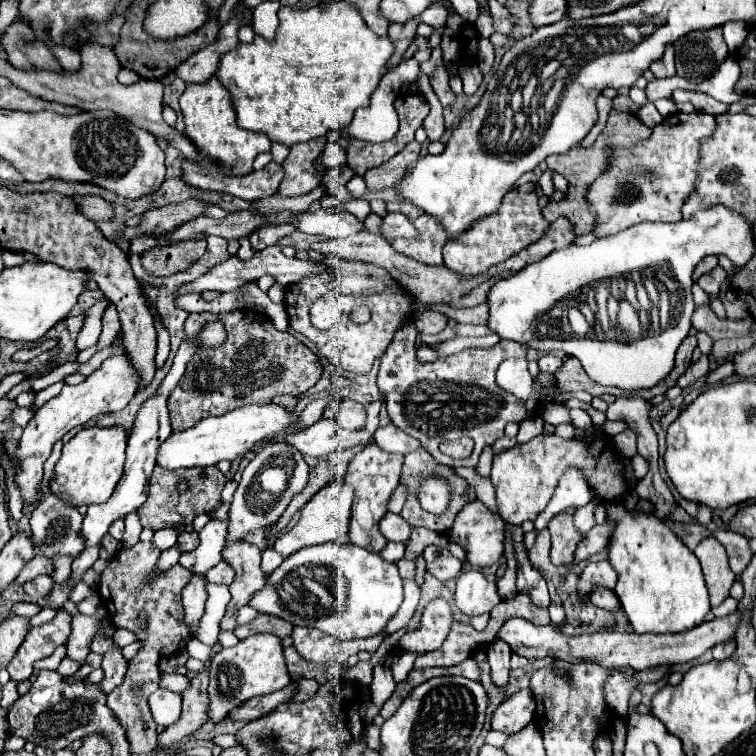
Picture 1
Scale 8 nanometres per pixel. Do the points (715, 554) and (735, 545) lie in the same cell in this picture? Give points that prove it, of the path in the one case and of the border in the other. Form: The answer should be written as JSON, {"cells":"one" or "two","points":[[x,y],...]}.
{"cells":"two","points":[[711,534],[712,536],[715,536],[724,545],[724,548],[726,549],[729,558],[730,568],[737,574],[737,576]]}

